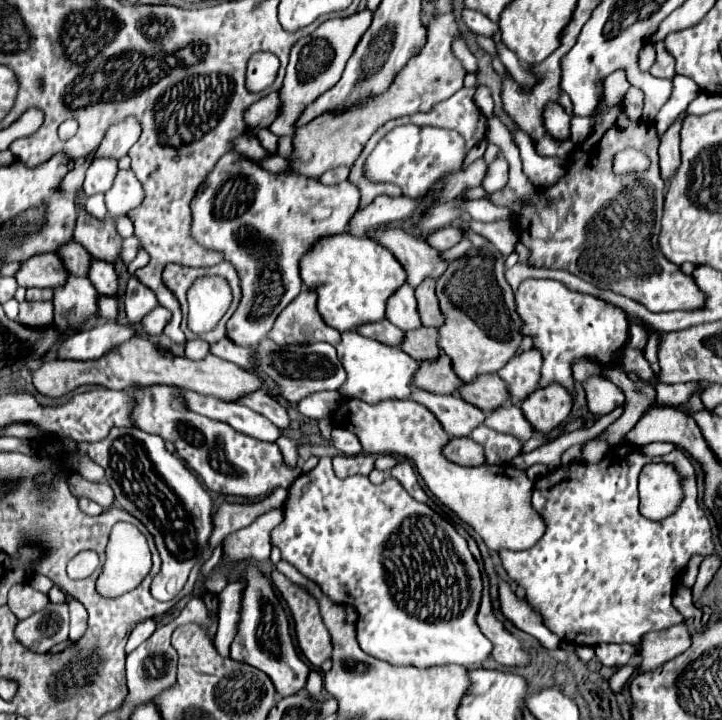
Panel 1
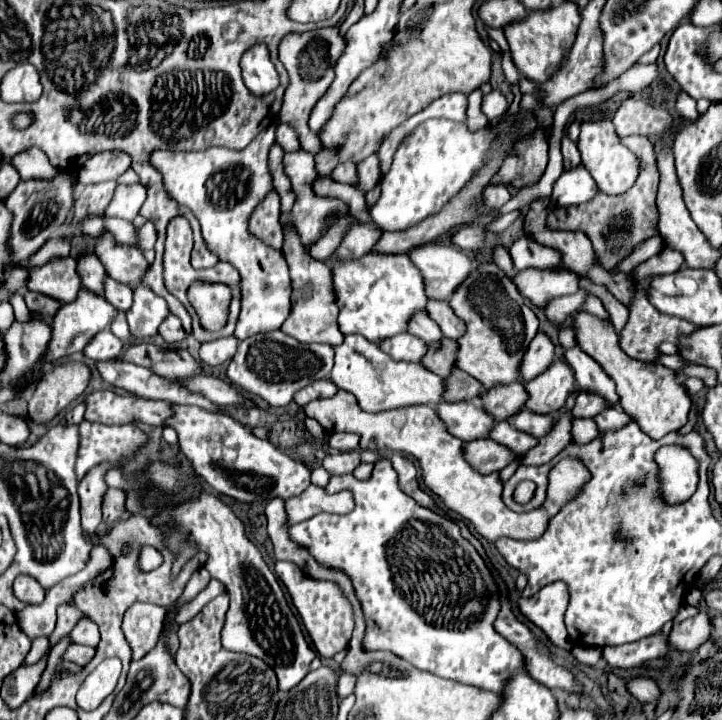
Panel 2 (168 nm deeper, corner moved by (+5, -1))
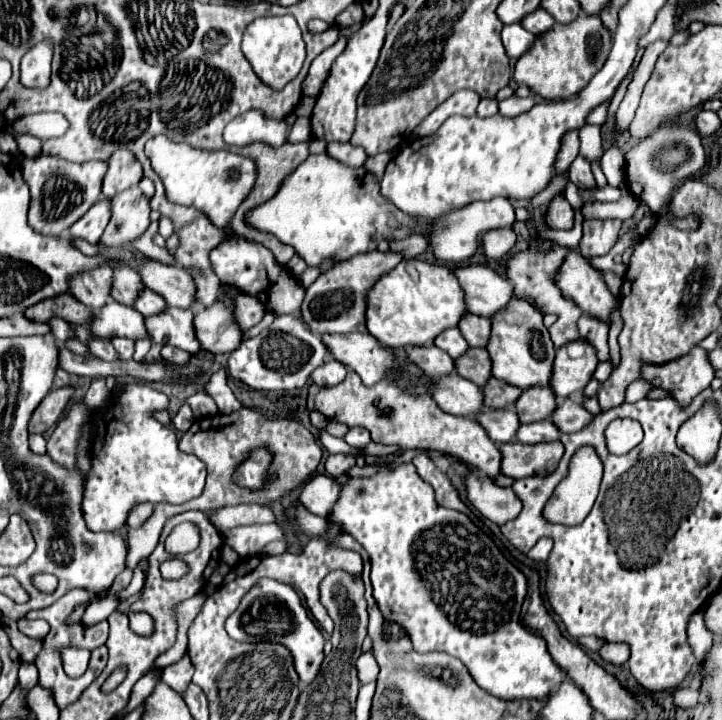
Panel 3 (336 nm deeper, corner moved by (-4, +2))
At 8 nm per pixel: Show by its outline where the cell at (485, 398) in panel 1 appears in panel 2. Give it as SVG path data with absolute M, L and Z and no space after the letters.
M512 382L506 386L494 386L490 390L482 390L480 400L482 400L482 408L500 422L510 418L524 406L526 390L522 384Z

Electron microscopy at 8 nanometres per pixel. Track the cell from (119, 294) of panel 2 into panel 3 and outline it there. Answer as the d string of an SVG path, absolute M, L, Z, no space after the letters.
M147 289L147 291L143 291L143 295L139 295L139 299L137 299L137 303L135 303L135 309L137 309L143 317L151 317L151 315L163 313L163 311L167 309L167 301L165 301L161 295L157 295L155 291Z

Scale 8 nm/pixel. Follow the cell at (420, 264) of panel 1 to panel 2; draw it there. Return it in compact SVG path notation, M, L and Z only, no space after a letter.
M430 242L408 250L408 256L424 278L426 296L436 300L450 300L450 294L472 270L472 260L456 246Z

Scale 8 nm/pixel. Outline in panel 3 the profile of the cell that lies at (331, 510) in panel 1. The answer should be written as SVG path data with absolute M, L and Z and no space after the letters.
M407 463L407 465L399 465L395 471L381 471L373 477L355 477L355 479L349 479L347 483L343 483L343 495L339 497L339 503L335 505L335 511L331 513L329 521L333 523L339 523L341 531L343 533L351 533L369 553L371 557L371 581L373 581L373 597L381 609L381 613L385 615L387 621L395 621L399 625L403 625L413 641L413 647L417 653L427 653L427 651L447 651L449 655L455 655L459 657L465 667L471 671L473 679L477 681L479 687L483 687L485 691L489 691L491 695L499 697L499 699L505 699L505 701L517 701L517 699L547 699L565 679L567 679L567 671L561 669L553 657L549 655L547 651L547 645L545 645L545 639L535 635L533 631L529 631L523 623L519 623L519 615L521 615L521 605L523 605L523 599L525 599L525 593L527 593L527 579L525 575L499 551L499 547L493 543L493 539L483 533L467 515L459 513L459 511L453 511L453 509L447 509L447 507L439 507L437 501L435 501L435 493L433 493L433 487L429 483L425 483L413 463Z

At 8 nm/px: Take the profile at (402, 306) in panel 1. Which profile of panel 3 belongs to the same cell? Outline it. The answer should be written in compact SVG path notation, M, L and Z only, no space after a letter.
M459 329L445 331L443 335L439 335L439 339L435 339L435 345L439 349L443 349L445 353L449 353L453 359L463 357L467 353L467 349L469 349L469 343L463 339L463 335L461 335Z

